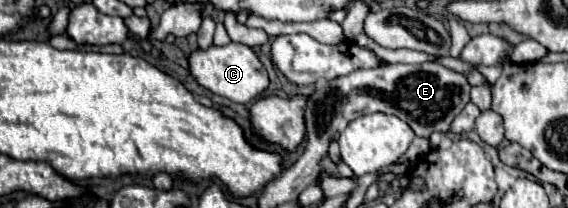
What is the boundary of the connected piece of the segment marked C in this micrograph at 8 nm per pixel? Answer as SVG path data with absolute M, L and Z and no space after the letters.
M228 43L224 47L210 47L206 51L196 51L190 57L190 73L196 81L216 95L222 95L234 103L252 103L268 89L268 73L256 53L242 43Z

